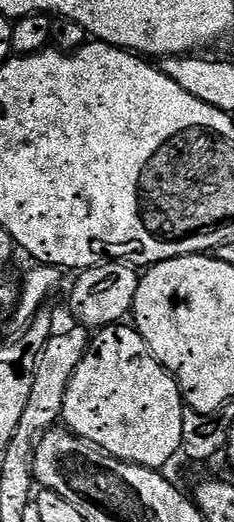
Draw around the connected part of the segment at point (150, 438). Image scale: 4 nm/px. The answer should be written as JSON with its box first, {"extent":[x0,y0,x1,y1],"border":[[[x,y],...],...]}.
{"extent":[62,324,183,470],"border":[[[116,324],[104,326],[90,339],[87,355],[77,364],[73,380],[65,392],[65,408],[62,421],[85,440],[97,444],[106,454],[159,470],[183,445],[183,392],[175,377],[153,356],[134,325]]]}

